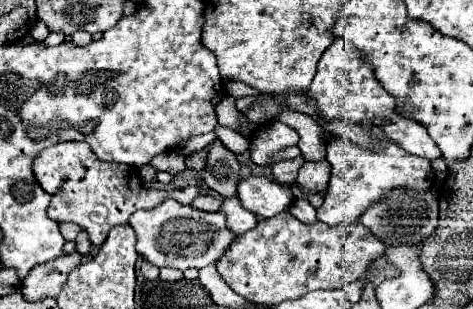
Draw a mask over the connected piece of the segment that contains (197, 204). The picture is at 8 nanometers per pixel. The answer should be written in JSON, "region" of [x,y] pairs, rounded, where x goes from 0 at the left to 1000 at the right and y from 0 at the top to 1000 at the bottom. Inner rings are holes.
{"region":[[[431,628],[431,634],[410,641],[406,667],[419,680],[431,680],[431,686],[461,686],[469,667],[469,641],[452,634],[452,628]]]}

